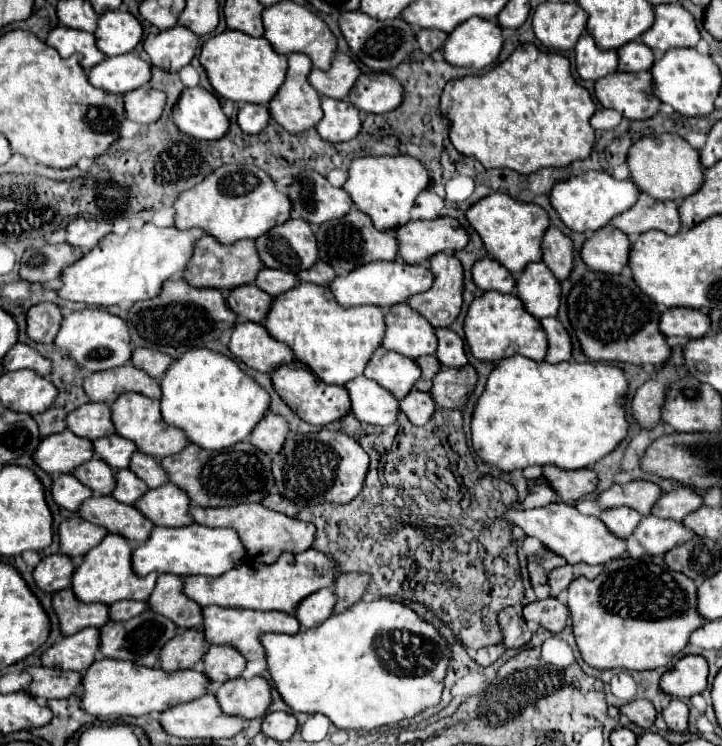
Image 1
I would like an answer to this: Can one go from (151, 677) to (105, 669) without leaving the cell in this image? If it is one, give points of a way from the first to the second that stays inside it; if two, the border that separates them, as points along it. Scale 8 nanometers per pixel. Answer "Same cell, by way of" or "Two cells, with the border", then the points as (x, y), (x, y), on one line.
Same cell, by way of (112, 676)

